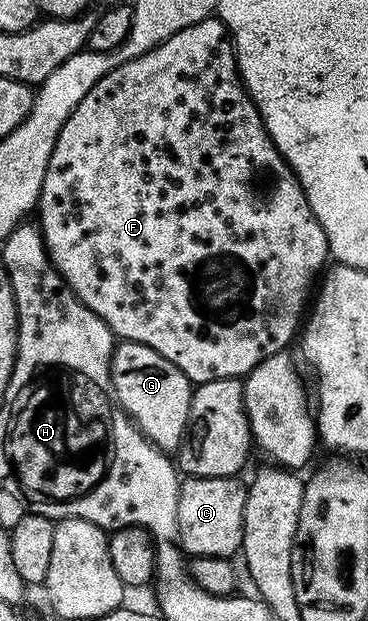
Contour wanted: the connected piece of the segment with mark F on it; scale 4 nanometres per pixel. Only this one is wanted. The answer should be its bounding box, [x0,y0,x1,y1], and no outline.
[37,18,329,385]

